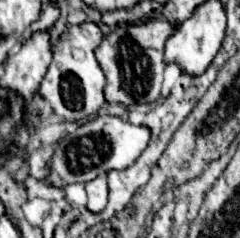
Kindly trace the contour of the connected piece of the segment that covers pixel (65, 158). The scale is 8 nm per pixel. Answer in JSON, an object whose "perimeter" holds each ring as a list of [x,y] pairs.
{"perimeter":[[[98,116],[96,120],[72,130],[72,136],[66,134],[56,142],[54,154],[48,160],[46,182],[54,188],[66,190],[72,184],[86,184],[110,170],[124,170],[148,146],[148,138],[150,134],[142,126],[132,126],[128,120],[114,116]]]}

